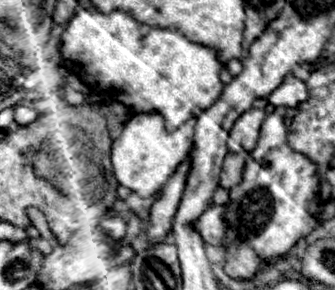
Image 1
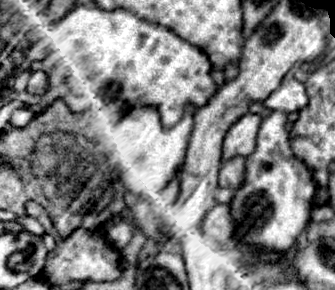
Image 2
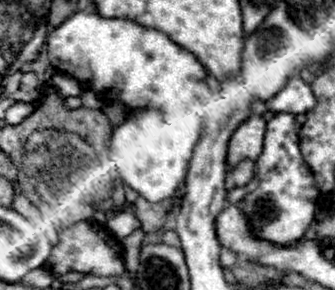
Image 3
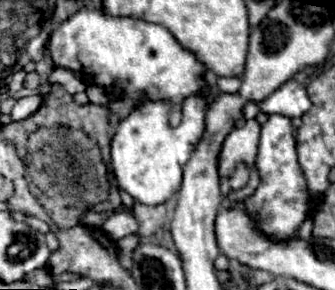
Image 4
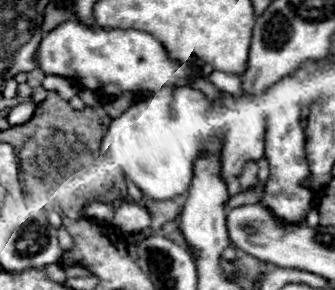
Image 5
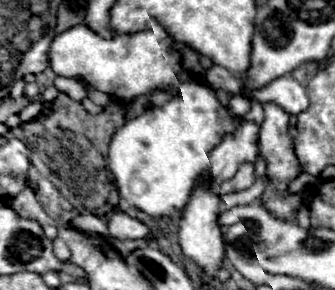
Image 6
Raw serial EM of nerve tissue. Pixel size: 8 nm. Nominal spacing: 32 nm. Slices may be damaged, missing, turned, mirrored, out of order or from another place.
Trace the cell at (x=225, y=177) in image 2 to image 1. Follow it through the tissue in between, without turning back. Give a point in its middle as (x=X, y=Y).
(x=232, y=170)

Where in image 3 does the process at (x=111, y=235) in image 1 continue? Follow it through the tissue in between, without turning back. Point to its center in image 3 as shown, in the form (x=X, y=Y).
(x=122, y=224)

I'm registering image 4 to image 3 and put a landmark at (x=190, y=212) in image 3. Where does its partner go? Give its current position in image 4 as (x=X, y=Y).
(x=186, y=215)

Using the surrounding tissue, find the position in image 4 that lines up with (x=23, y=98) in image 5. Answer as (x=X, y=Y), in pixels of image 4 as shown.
(x=28, y=91)

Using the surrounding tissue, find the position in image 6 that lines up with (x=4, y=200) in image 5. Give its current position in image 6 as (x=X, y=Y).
(x=17, y=195)

